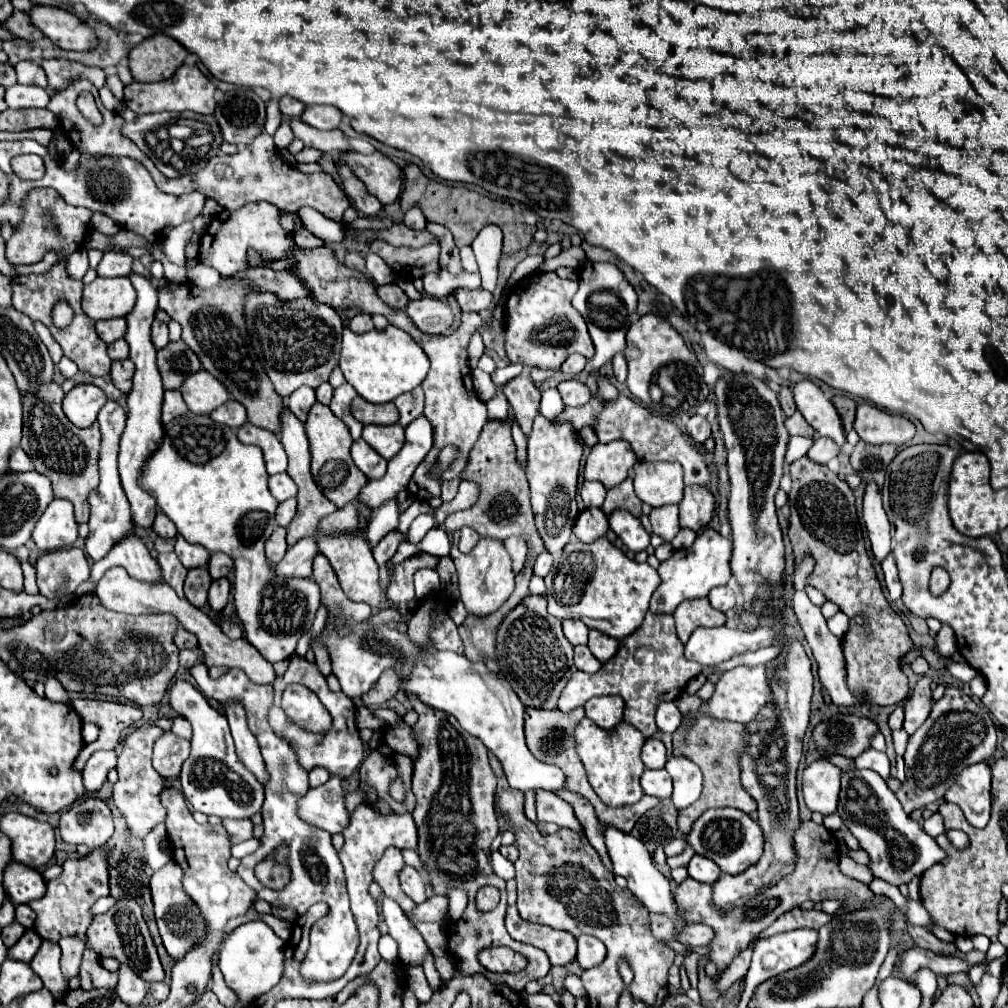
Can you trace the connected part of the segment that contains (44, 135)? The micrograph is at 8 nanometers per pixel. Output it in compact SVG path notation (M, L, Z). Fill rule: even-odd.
M27 130L27 132L19 132L19 134L13 134L13 132L7 132L9 134L9 138L15 138L15 140L23 140L23 138L33 138L33 140L37 140L39 144L43 144L43 146L49 146L49 142L51 142L51 136L53 136L53 132L51 130Z

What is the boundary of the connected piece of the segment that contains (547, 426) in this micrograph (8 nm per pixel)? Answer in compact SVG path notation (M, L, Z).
M537 416L533 422L531 438L527 440L529 448L529 466L527 480L531 486L531 506L535 514L537 530L545 542L545 548L551 554L559 554L571 538L571 530L577 518L577 474L583 456L583 442L579 440L577 430L571 424L559 424Z

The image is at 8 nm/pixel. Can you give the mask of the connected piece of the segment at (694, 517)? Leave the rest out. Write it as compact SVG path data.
M685 486L685 496L679 504L679 522L681 528L703 530L713 518L715 498L705 486Z

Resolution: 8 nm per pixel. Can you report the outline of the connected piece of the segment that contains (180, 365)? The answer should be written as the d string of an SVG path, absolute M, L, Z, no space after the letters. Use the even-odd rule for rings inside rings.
M169 342L157 352L157 366L163 378L165 390L179 390L187 376L201 370L197 354L183 342Z

